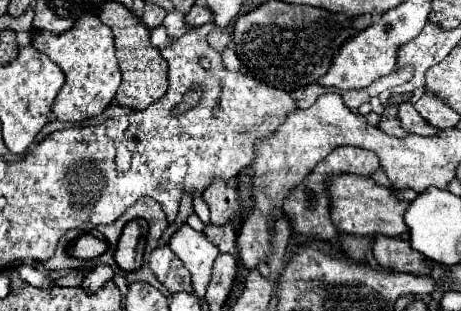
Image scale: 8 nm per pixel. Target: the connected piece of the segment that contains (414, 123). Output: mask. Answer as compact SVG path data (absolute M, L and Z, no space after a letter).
M402 103L400 105L400 111L398 111L398 119L402 121L404 129L408 133L416 133L416 135L426 135L426 137L432 137L432 135L438 135L440 129L432 127L430 123L426 123L420 113L414 109L412 103Z

